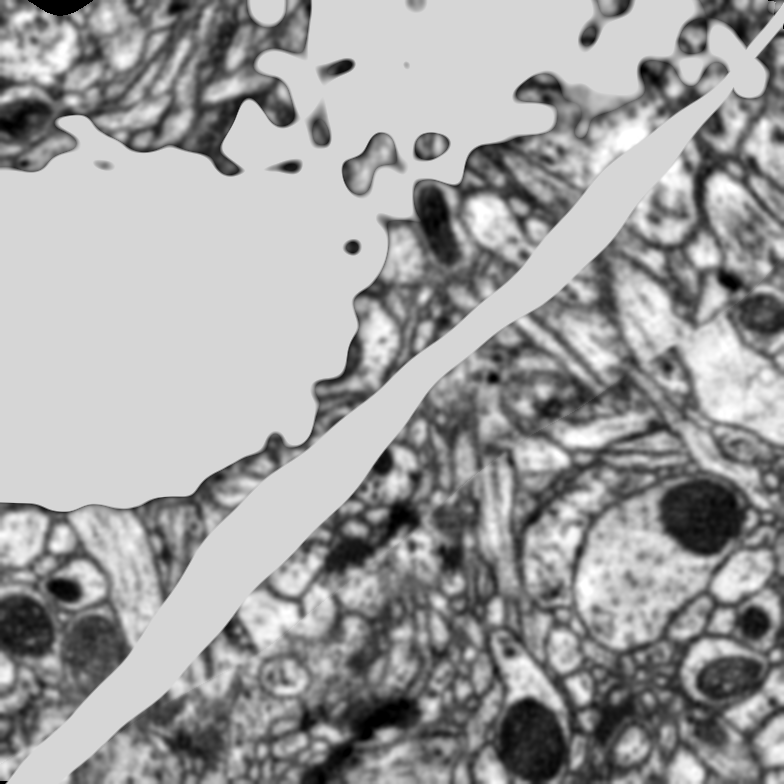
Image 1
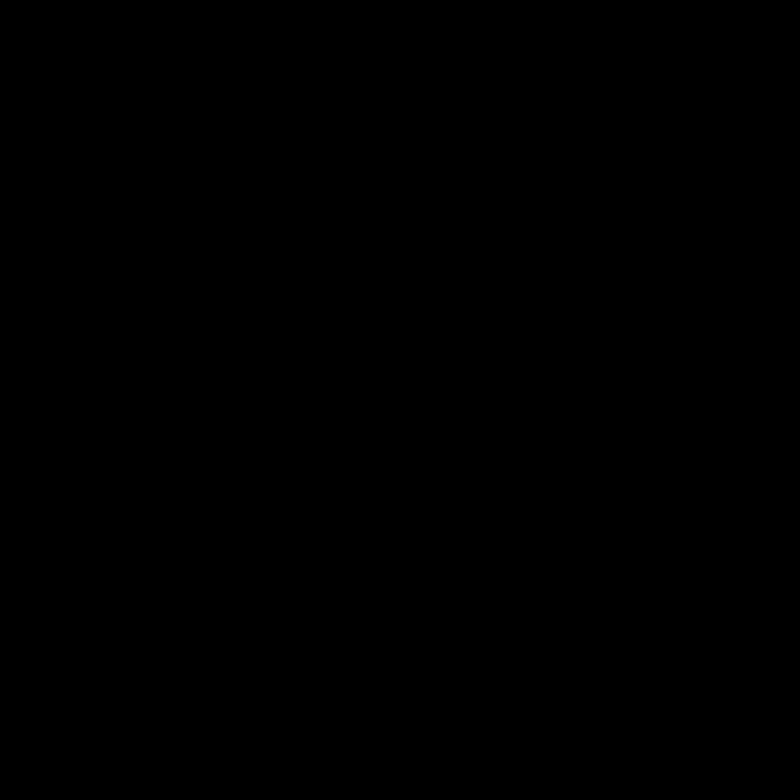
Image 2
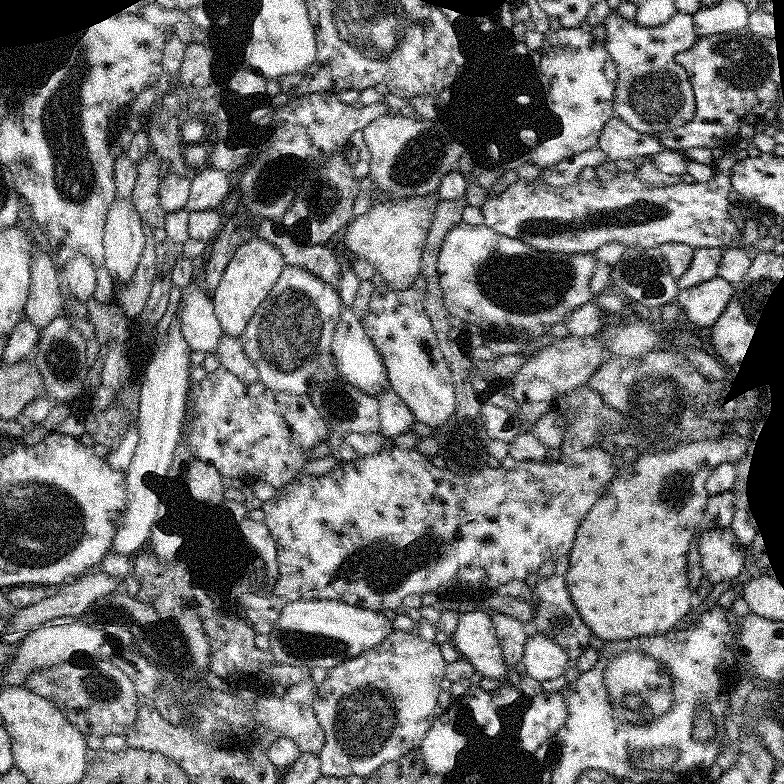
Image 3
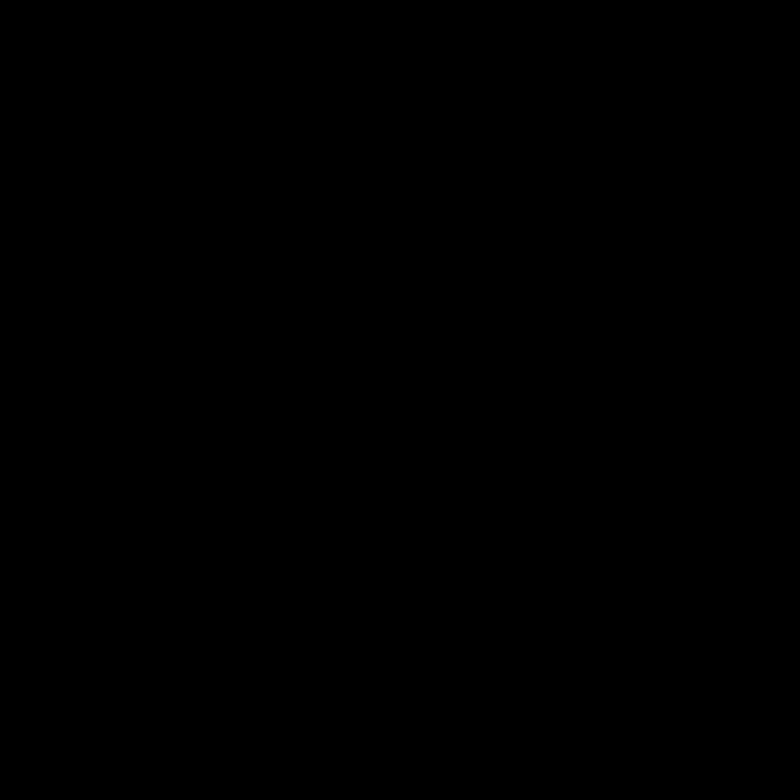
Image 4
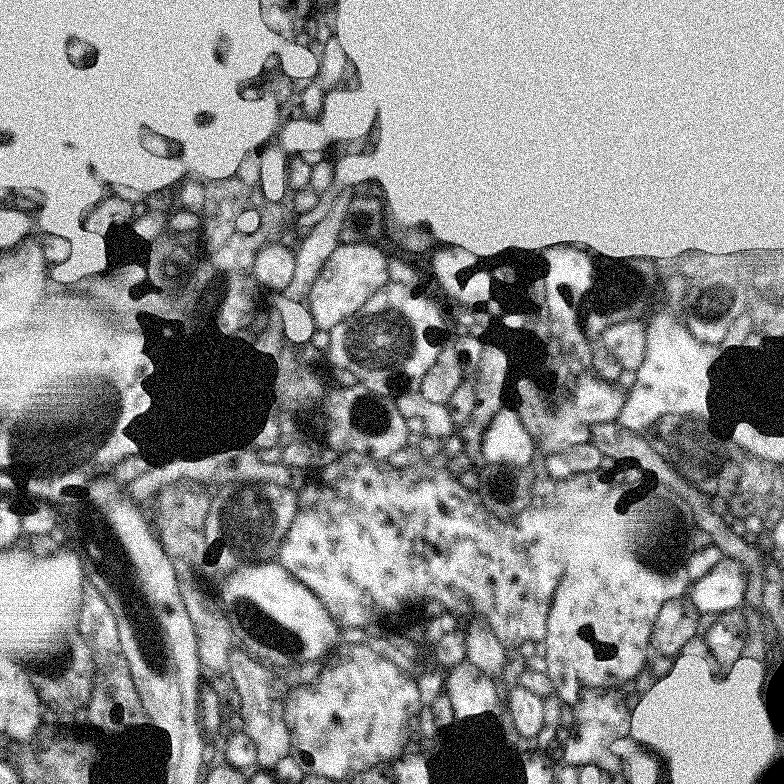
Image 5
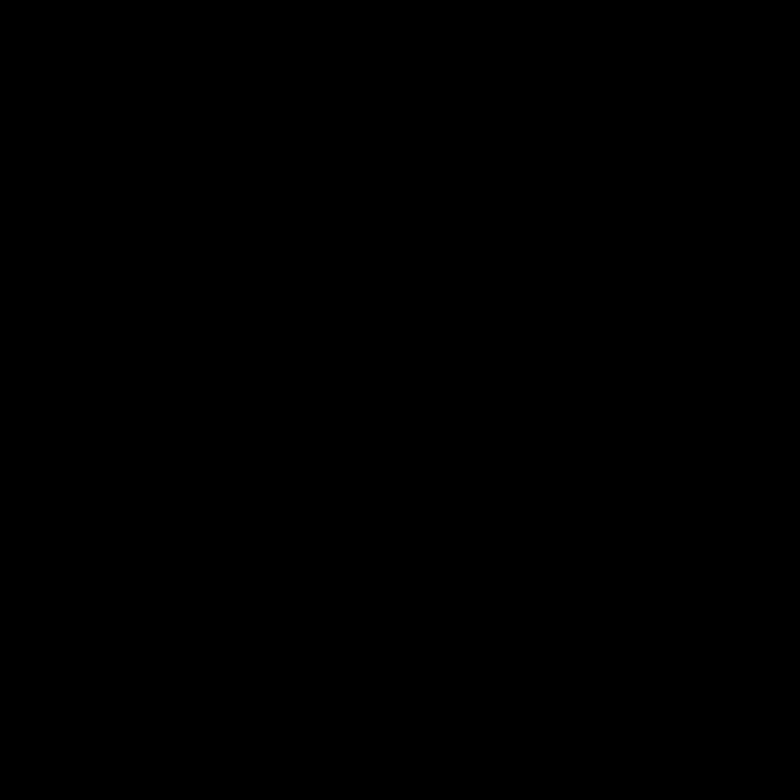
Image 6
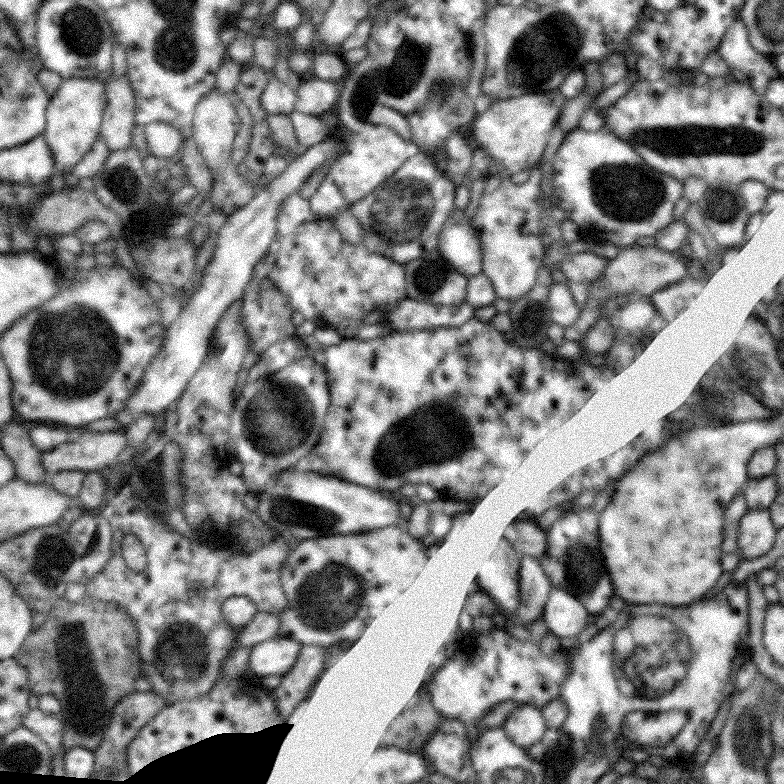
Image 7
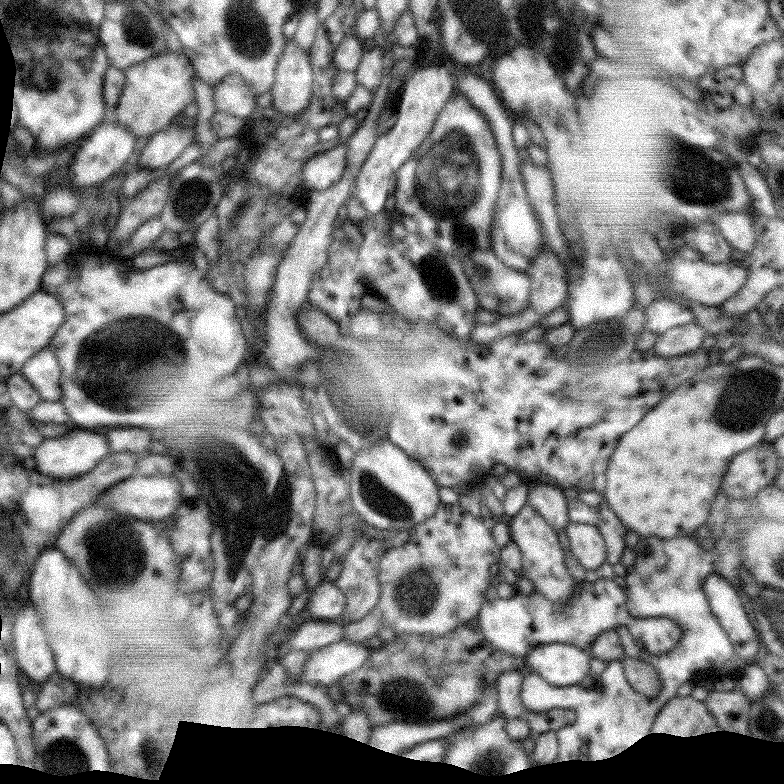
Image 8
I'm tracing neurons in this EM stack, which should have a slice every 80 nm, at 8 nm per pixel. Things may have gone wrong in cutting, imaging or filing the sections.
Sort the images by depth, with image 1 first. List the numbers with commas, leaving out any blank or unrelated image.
1, 5, 8, 3, 7

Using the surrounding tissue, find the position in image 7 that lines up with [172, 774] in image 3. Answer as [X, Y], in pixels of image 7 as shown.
[126, 623]

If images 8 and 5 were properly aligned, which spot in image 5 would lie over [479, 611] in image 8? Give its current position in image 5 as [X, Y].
[393, 763]

